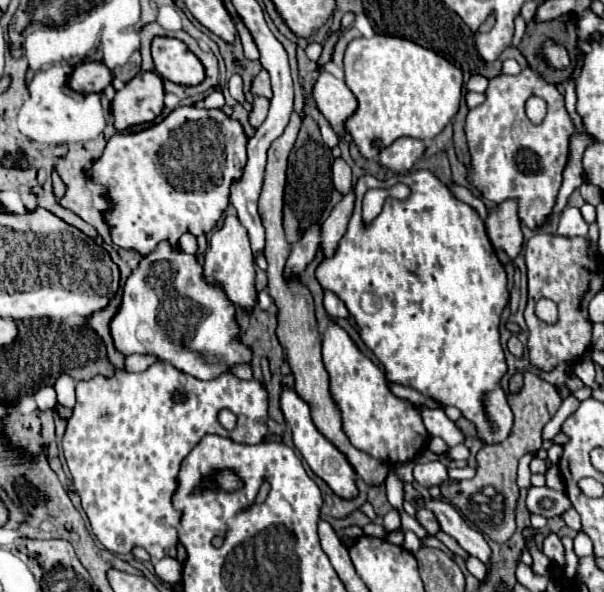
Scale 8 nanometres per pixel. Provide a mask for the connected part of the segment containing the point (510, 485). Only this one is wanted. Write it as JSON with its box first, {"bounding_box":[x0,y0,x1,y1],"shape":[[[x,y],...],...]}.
{"bounding_box":[445,373,561,543],"shape":[[[525,373],[523,389],[517,395],[509,395],[509,403],[515,415],[515,423],[511,427],[509,437],[501,443],[485,445],[477,453],[477,475],[473,479],[449,481],[445,487],[445,497],[449,497],[451,505],[455,505],[473,527],[477,527],[495,543],[505,543],[515,531],[515,503],[519,499],[517,461],[525,453],[537,451],[541,447],[541,431],[561,407],[561,397],[557,389],[547,381],[541,381],[533,373]]]}

